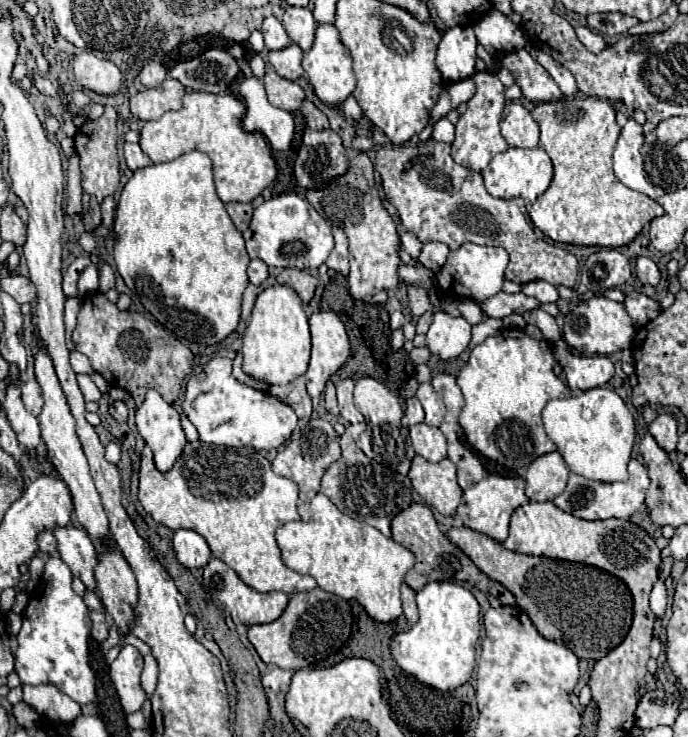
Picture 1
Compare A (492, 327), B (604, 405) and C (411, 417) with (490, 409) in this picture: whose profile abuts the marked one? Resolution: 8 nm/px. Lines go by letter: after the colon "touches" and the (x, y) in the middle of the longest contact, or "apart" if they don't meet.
A: touches (488, 336)
B: touches (542, 419)
C: apart

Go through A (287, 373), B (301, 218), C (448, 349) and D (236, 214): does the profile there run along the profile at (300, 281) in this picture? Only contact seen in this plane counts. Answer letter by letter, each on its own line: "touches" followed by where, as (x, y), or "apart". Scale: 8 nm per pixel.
A: touches (292, 290)
B: touches (296, 268)
C: apart
D: apart

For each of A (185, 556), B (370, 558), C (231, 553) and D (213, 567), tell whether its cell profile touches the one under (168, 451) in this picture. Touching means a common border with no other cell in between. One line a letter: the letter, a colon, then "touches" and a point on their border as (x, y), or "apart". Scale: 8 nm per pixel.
A: apart
B: apart
C: touches (156, 465)
D: apart

